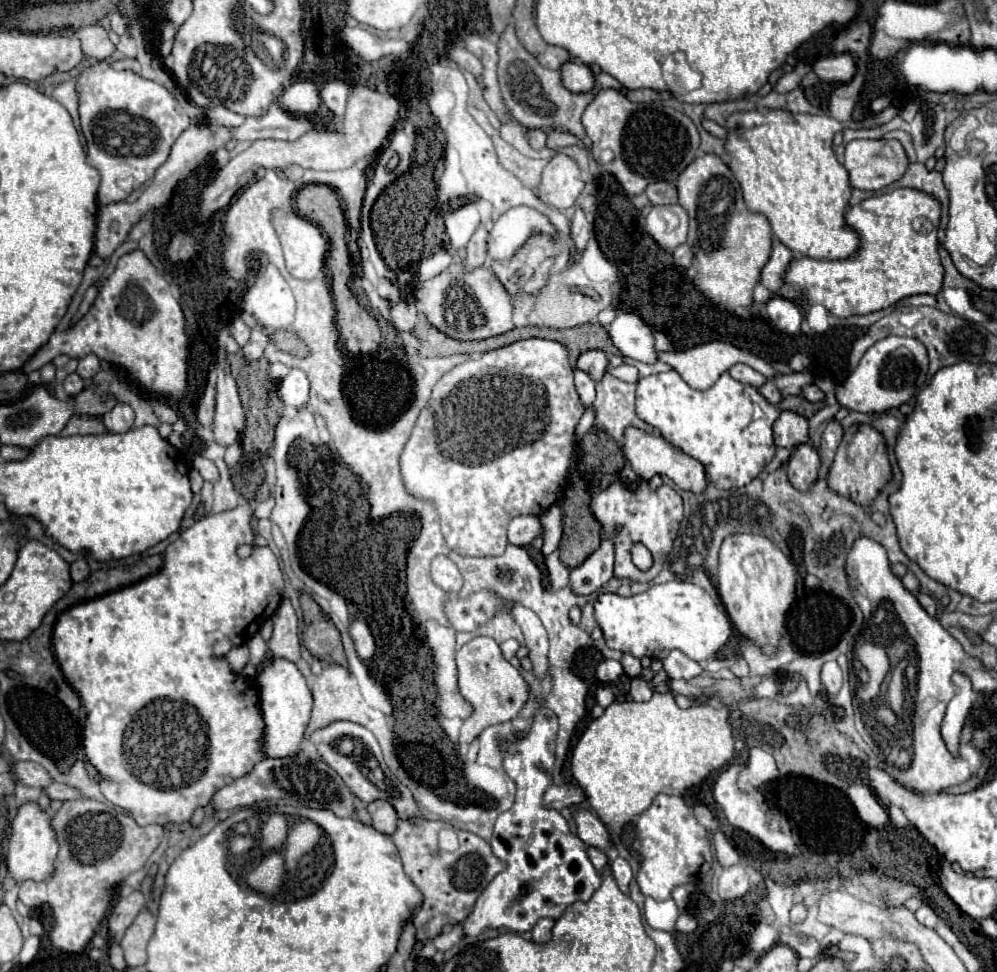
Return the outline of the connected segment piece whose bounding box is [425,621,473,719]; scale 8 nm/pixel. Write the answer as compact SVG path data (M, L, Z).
M427 621L427 645L433 655L433 679L437 687L435 707L441 717L467 719L473 713L471 703L459 693L457 665L455 665L455 631L439 625L437 621Z

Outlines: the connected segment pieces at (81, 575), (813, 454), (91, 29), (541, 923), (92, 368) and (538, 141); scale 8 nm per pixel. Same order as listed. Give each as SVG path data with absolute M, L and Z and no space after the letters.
M75 559L71 563L71 577L73 581L83 581L89 575L89 565L85 559Z
M799 445L795 447L789 465L787 465L787 477L791 481L791 485L799 491L805 491L807 487L811 487L817 479L819 473L819 453L813 445Z
M87 25L87 27L81 27L81 29L75 31L73 35L81 41L85 57L103 61L103 59L111 57L111 53L115 51L115 45L109 41L107 31L105 31L101 25Z
M539 919L533 927L533 943L547 943L551 939L553 923L553 919Z
M87 355L83 359L79 359L79 367L77 367L77 375L85 381L91 381L101 369L101 361L95 355Z
M527 129L527 131L525 131L525 139L529 141L529 145L531 145L533 149L543 149L547 135L545 135L543 131L539 131L539 129L531 129L531 131Z

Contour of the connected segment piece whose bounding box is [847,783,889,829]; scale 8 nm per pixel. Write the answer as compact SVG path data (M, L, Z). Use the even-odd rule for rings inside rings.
M855 783L847 789L847 797L851 799L851 803L855 805L859 817L875 827L875 829L881 829L887 825L889 817L887 817L887 811L885 807L875 799L875 795L871 793L871 789L865 785L865 783Z

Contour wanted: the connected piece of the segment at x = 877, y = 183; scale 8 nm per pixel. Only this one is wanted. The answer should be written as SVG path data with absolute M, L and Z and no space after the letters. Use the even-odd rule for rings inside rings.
M857 139L845 145L845 161L843 167L849 173L849 183L855 189L867 189L867 191L879 191L897 179L901 179L909 167L907 155L899 141L869 141L869 139Z

